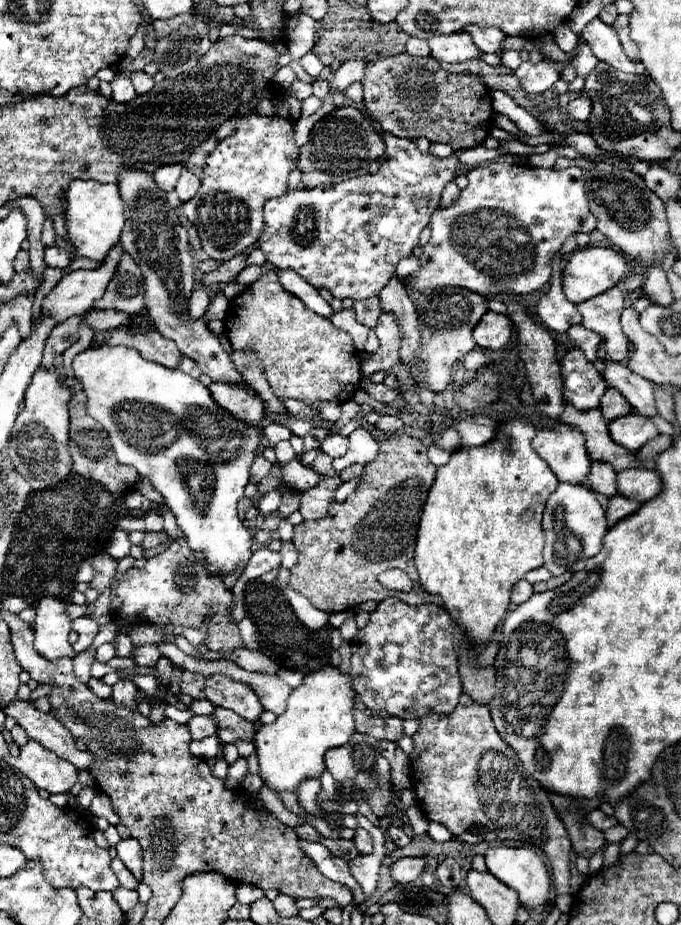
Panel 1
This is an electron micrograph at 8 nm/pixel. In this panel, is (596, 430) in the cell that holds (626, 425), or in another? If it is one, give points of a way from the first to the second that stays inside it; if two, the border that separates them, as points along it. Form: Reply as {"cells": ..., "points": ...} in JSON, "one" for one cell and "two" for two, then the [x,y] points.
{"cells":"two","points":[[607,422],[609,434],[610,437],[612,437],[613,442],[635,453]]}

